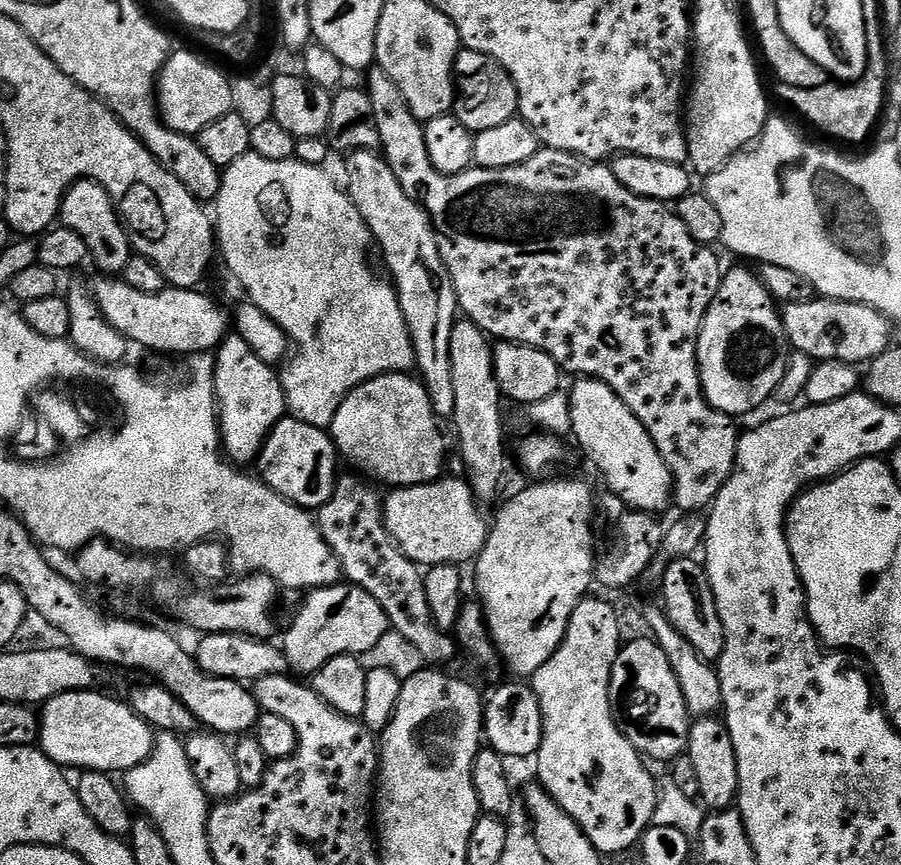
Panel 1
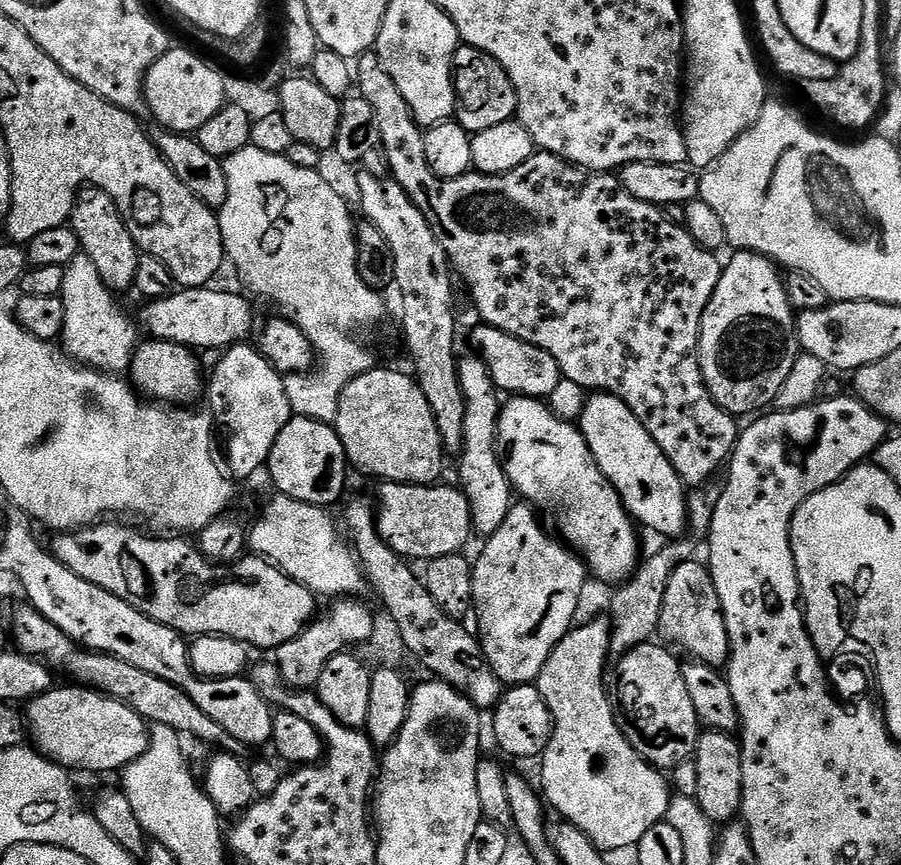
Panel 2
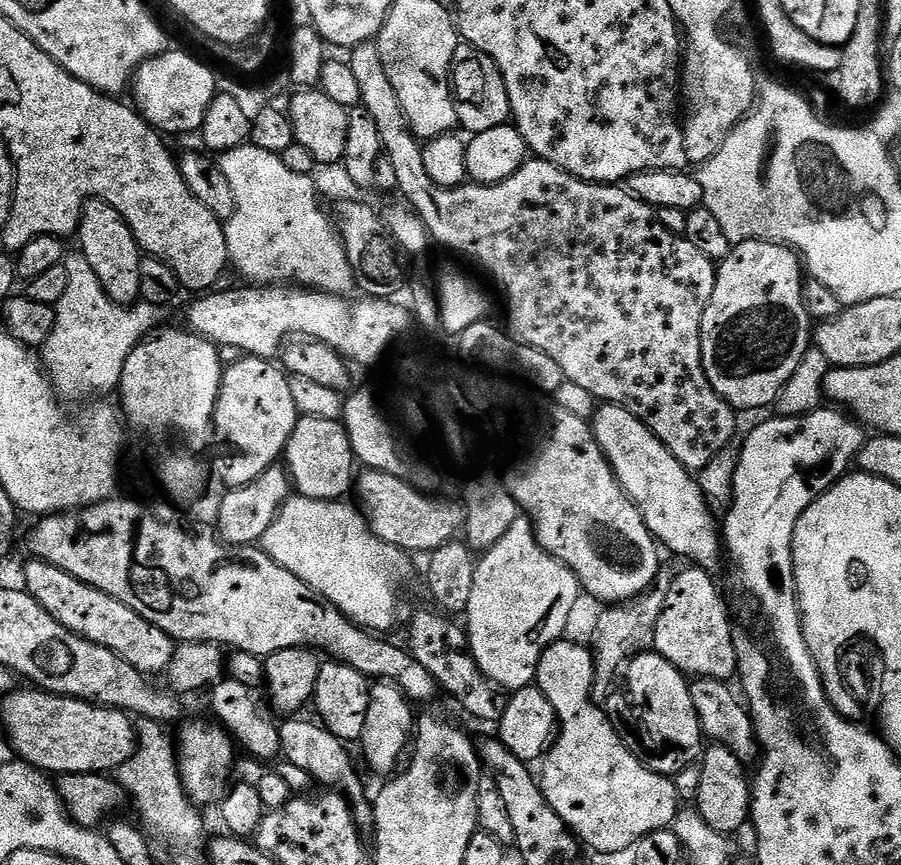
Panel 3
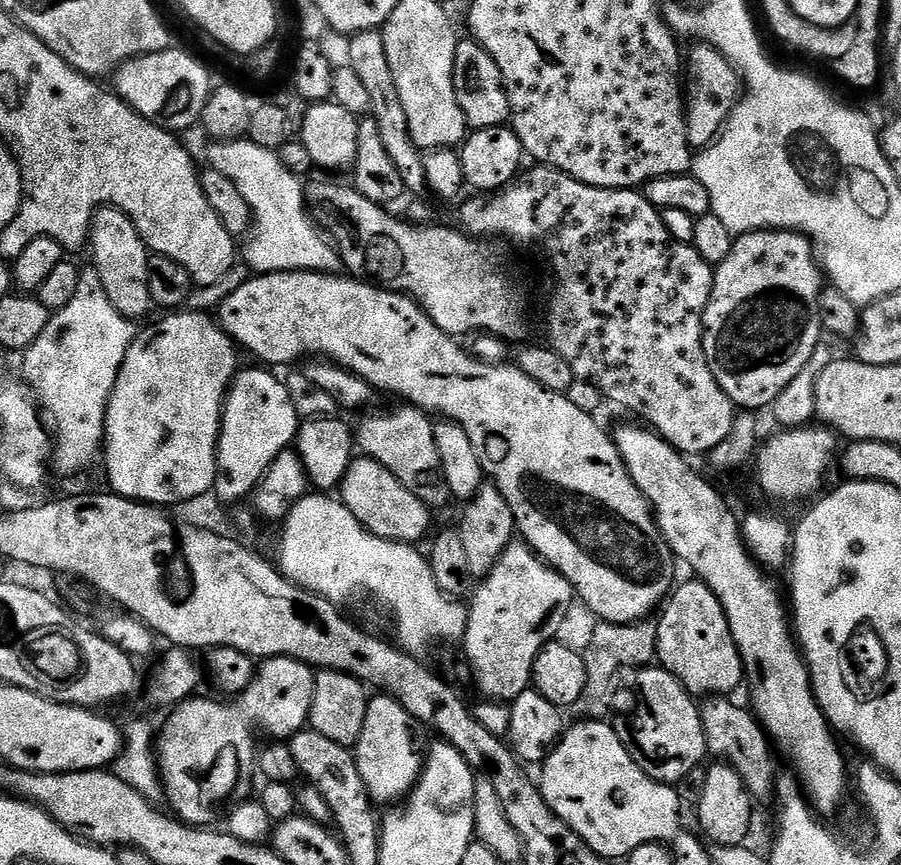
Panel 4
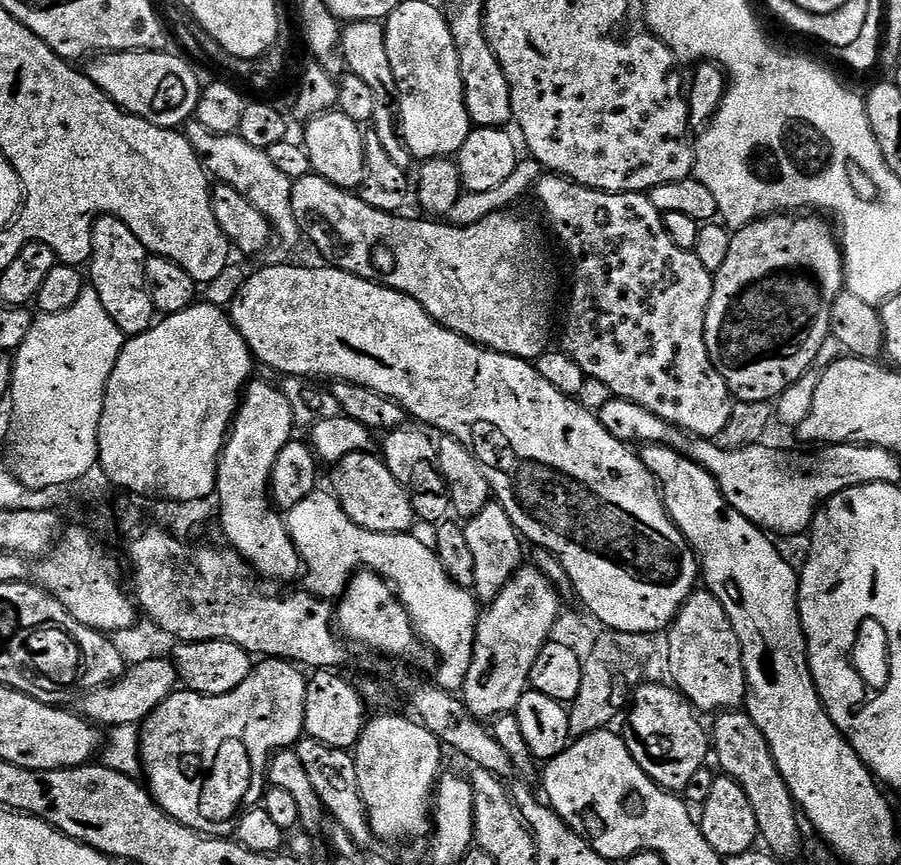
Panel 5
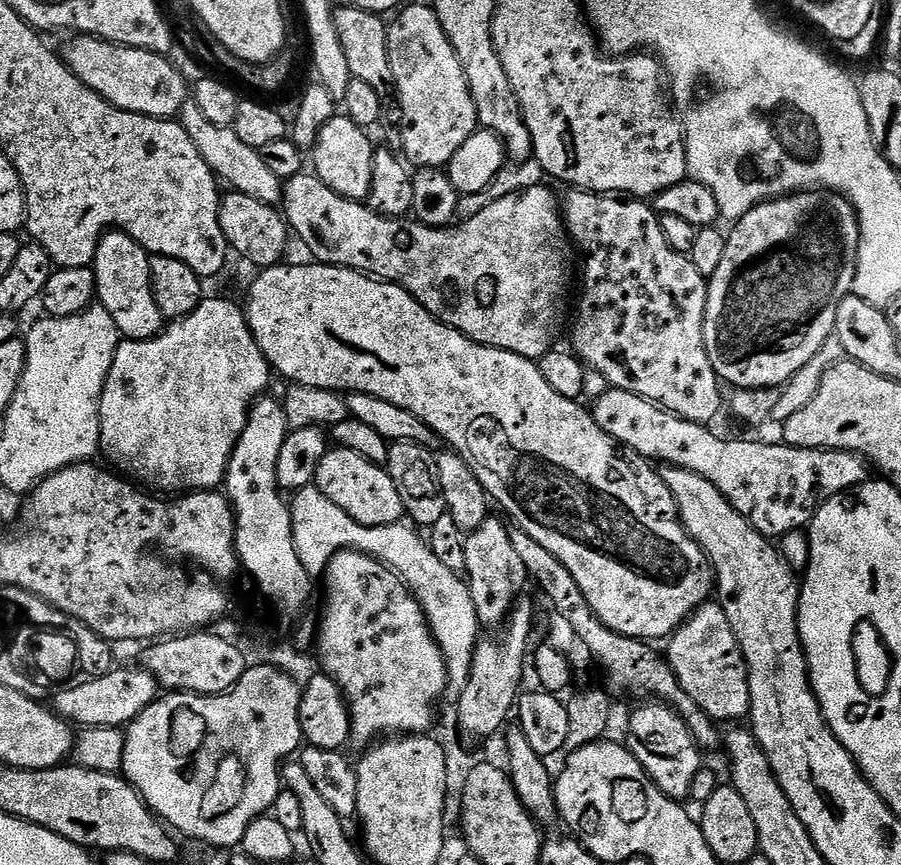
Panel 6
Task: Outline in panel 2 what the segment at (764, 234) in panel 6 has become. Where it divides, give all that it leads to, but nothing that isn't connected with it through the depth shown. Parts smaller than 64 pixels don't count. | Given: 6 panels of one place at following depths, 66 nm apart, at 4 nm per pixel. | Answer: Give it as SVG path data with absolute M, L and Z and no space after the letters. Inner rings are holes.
M736 250L731 254L732 261L723 265L718 286L702 314L700 369L704 375L704 384L718 406L737 418L743 418L763 413L769 406L775 405L778 390L782 390L782 382L786 382L802 349L796 336L798 316L788 301L785 281L776 273L777 265L757 252Z

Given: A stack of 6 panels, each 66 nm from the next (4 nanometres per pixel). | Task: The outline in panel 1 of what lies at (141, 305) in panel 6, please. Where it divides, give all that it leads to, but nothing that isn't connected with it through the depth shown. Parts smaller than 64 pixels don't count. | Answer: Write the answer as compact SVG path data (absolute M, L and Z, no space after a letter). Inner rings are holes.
M78 180L64 195L64 202L60 207L59 219L63 227L72 228L88 246L91 263L96 263L104 274L120 274L130 262L134 249L130 233L116 210L116 204L110 194L96 180Z

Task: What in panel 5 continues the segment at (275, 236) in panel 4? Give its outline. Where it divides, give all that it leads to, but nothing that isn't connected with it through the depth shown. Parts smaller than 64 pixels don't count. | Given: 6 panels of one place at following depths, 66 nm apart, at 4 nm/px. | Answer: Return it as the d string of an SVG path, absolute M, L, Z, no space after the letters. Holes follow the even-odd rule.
M194 118L186 125L186 135L209 177L215 178L221 184L229 184L234 190L238 190L238 194L245 196L267 218L277 237L281 236L284 240L301 239L301 230L292 213L293 181L276 169L265 149L250 146L250 142L243 140L239 134L214 134Z

